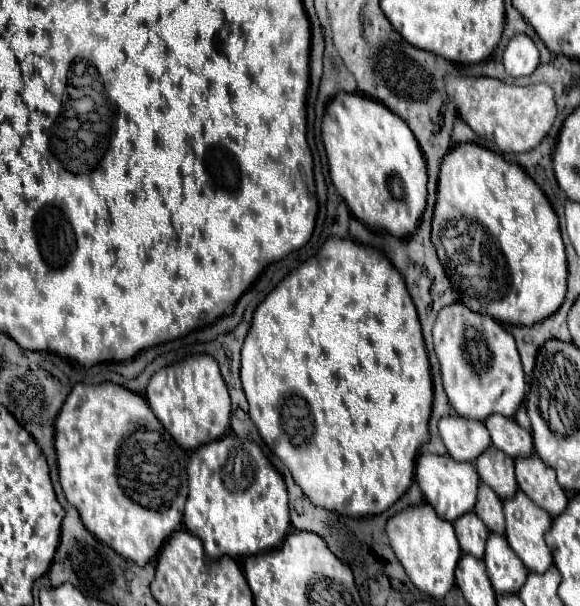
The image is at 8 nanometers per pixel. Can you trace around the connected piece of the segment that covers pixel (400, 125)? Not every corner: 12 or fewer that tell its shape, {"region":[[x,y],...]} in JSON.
{"region":[[339,92],[331,180],[367,228],[409,238],[427,166],[407,122]]}

